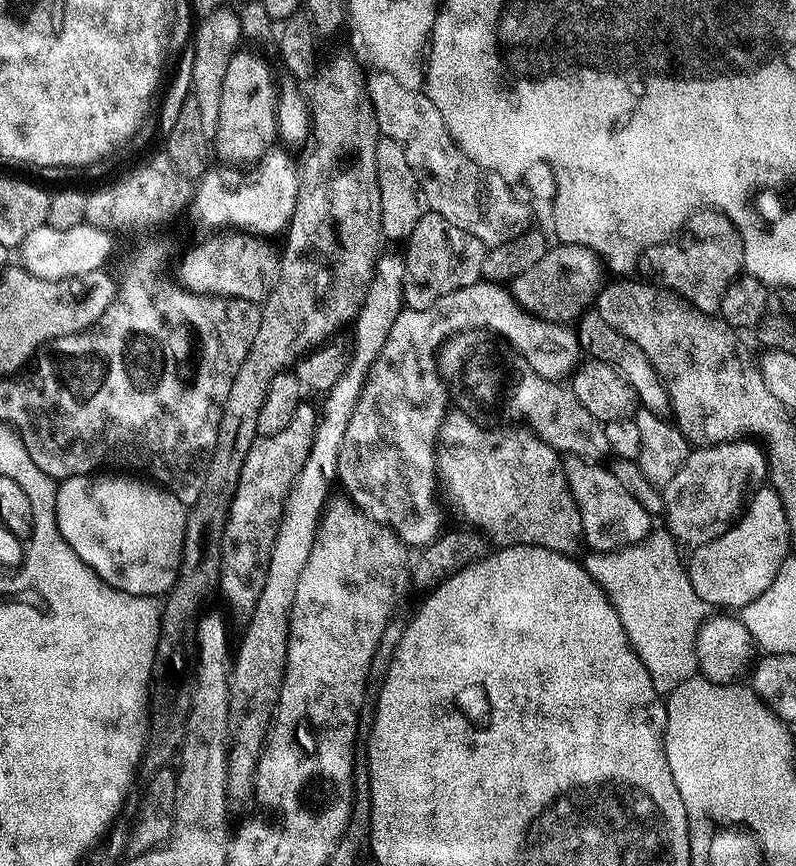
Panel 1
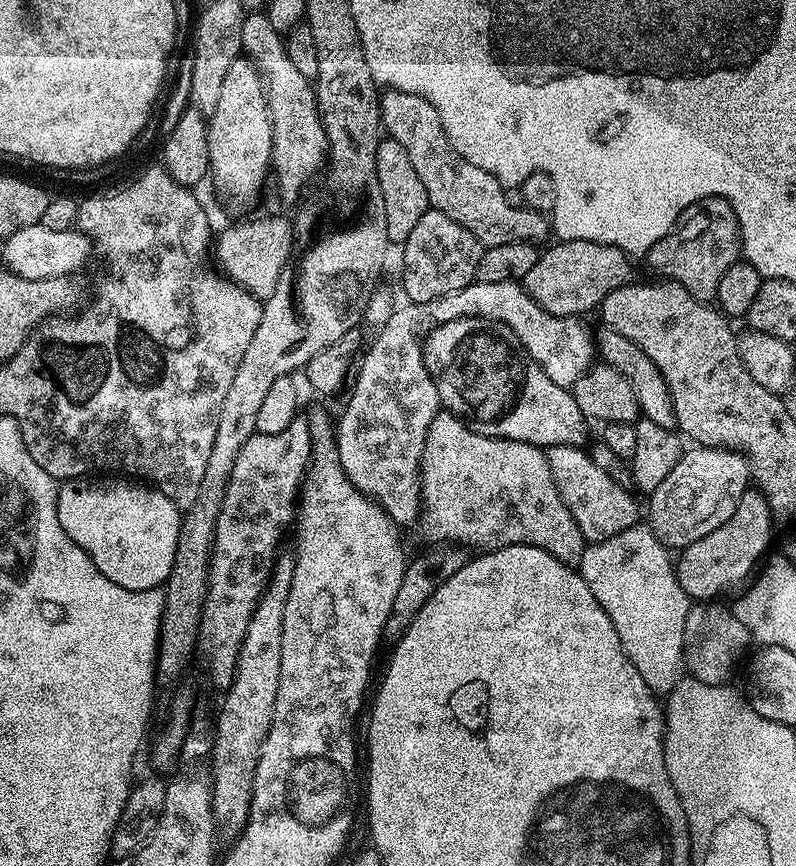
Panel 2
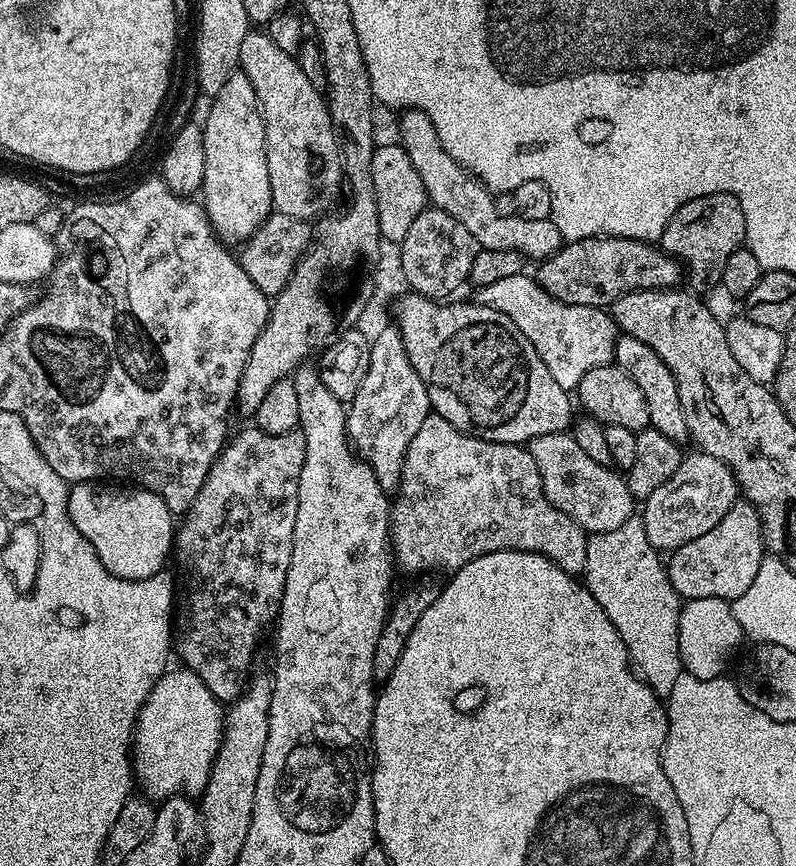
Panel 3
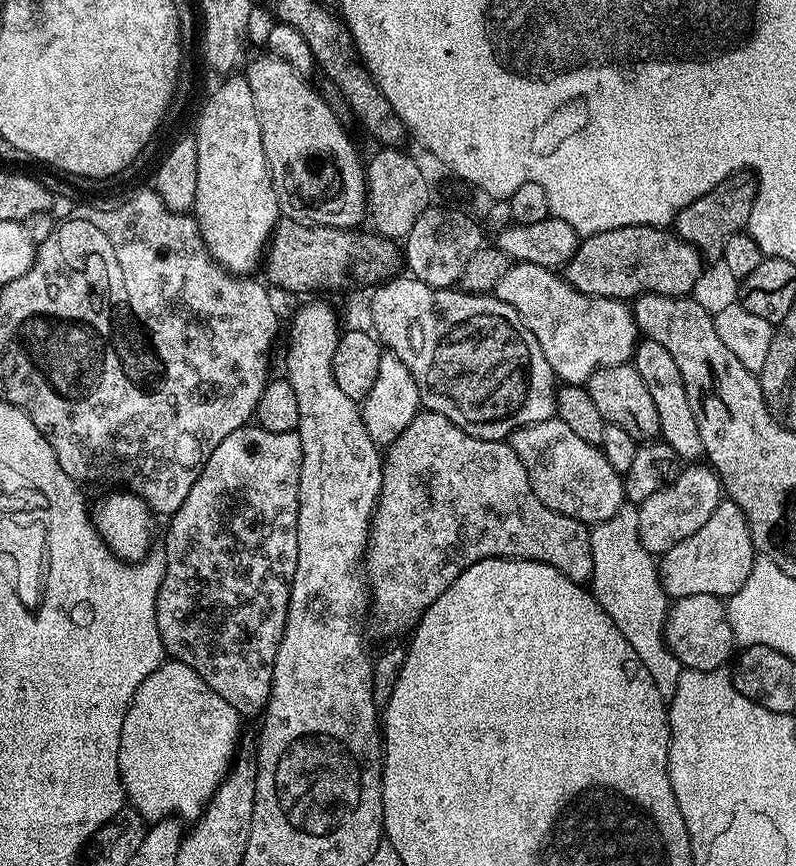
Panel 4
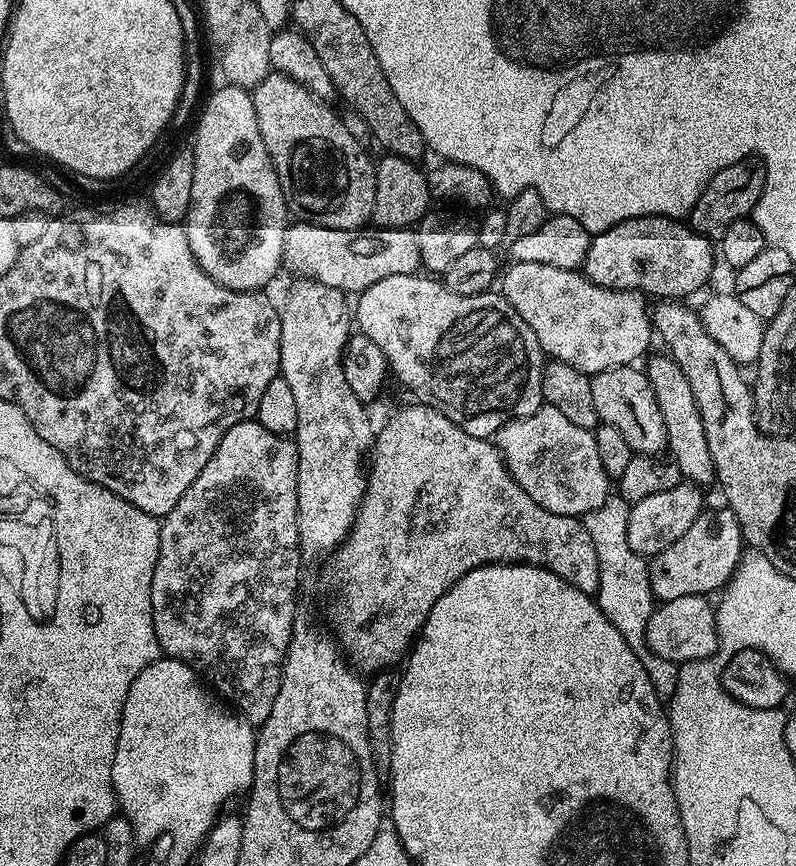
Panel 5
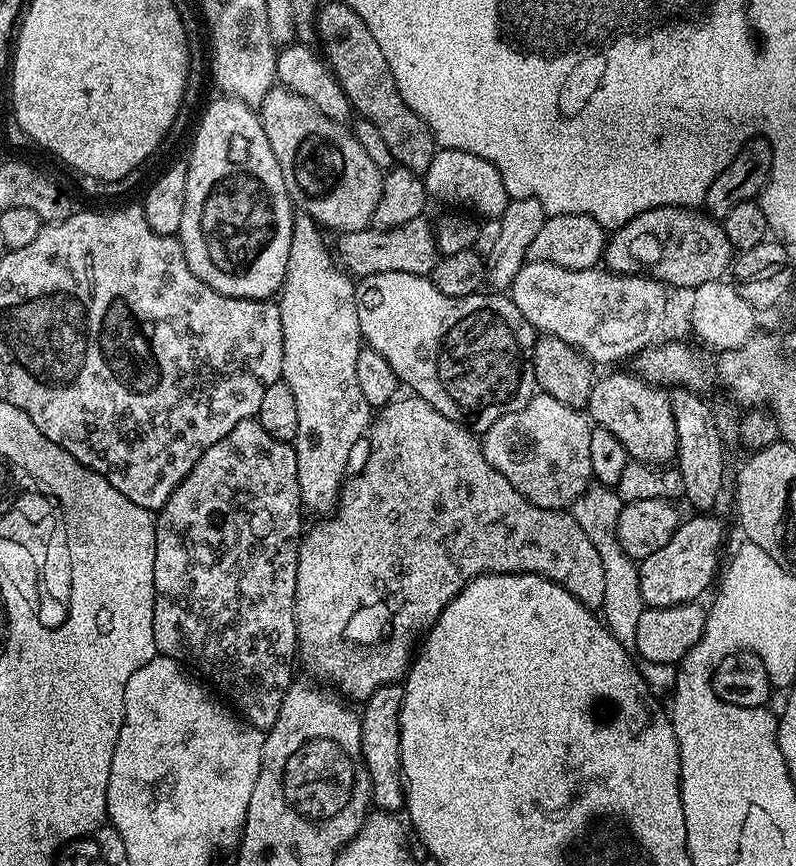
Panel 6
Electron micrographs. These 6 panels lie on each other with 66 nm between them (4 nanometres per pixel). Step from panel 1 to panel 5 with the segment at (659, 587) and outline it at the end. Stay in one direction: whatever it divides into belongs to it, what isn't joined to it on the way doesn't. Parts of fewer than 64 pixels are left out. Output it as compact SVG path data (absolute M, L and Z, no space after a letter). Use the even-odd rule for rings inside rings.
M619 494L609 495L608 501L601 508L596 508L583 517L582 523L590 534L590 542L594 542L594 554L598 554L600 581L594 599L600 605L602 614L606 614L610 622L614 622L618 634L622 634L622 638L626 638L630 647L640 655L646 674L650 674L654 694L658 694L660 700L667 702L672 699L676 689L680 669L674 662L658 658L658 654L648 651L644 635L654 607L654 597L650 590L649 561L630 550L630 542L626 538L626 526L630 526L630 505Z

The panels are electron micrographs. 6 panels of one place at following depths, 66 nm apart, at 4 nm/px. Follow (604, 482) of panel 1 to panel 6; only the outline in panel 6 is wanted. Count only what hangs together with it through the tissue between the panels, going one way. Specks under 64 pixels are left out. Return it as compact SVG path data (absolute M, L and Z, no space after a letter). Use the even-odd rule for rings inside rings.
M533 394L514 414L506 414L482 433L486 462L539 508L567 509L593 483L590 434L593 425L583 411L562 406L558 398Z

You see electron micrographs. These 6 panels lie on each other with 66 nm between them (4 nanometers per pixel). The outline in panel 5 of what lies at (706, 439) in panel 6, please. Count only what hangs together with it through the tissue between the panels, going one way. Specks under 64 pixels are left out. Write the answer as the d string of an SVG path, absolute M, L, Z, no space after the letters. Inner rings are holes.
M670 354L663 355L649 355L646 371L658 406L662 410L662 420L666 422L667 451L672 459L678 462L678 470L685 481L697 486L708 483L711 485L716 478L714 458L710 456L710 445L706 442L706 430L702 424L698 402L694 398L694 390L690 390L690 382L684 369L678 366L675 358Z

